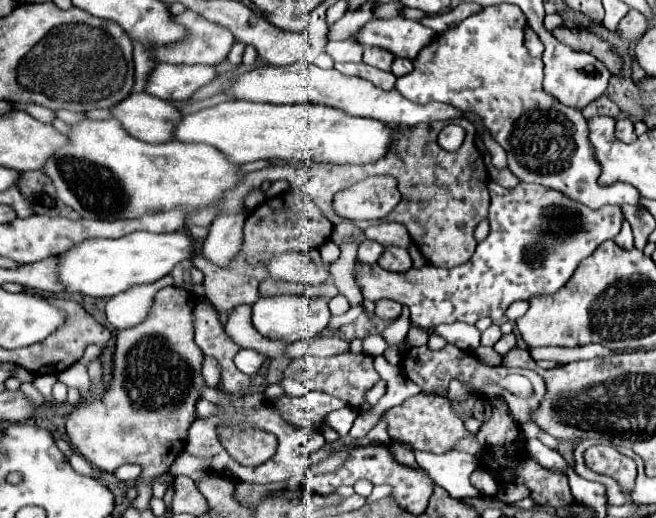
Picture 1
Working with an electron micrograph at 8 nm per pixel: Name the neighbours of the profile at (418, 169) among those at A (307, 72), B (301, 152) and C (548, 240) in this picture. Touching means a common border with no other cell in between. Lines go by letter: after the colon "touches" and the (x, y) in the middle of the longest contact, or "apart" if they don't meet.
A: touches (435, 121)
B: touches (363, 164)
C: touches (455, 266)

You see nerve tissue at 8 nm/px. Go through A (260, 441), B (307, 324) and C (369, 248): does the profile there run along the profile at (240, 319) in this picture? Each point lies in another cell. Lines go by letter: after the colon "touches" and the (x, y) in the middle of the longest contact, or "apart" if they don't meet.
A: apart
B: touches (260, 333)
C: apart

